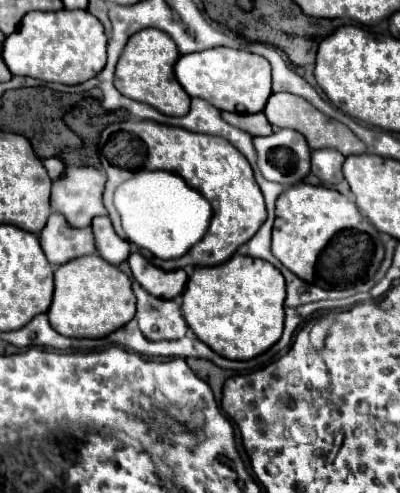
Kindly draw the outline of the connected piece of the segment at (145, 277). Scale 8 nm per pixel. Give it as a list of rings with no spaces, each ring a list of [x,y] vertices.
[[[132,253],[128,257],[130,269],[134,279],[152,295],[160,297],[160,299],[174,299],[176,295],[180,295],[184,291],[186,285],[186,273],[184,269],[176,269],[176,271],[164,271],[156,265],[152,265],[150,261],[146,261],[140,253]]]

